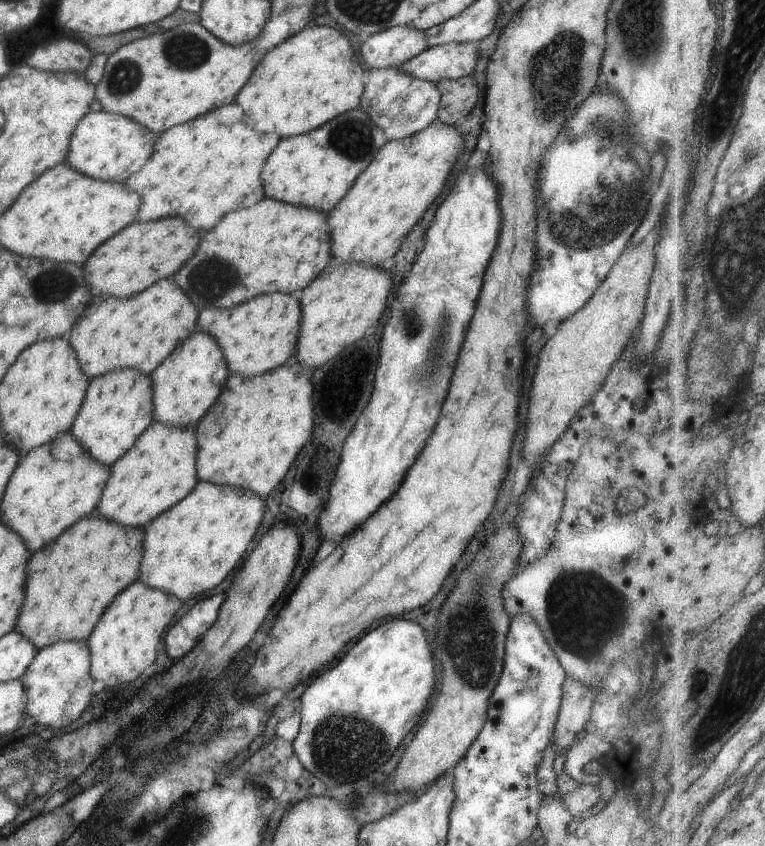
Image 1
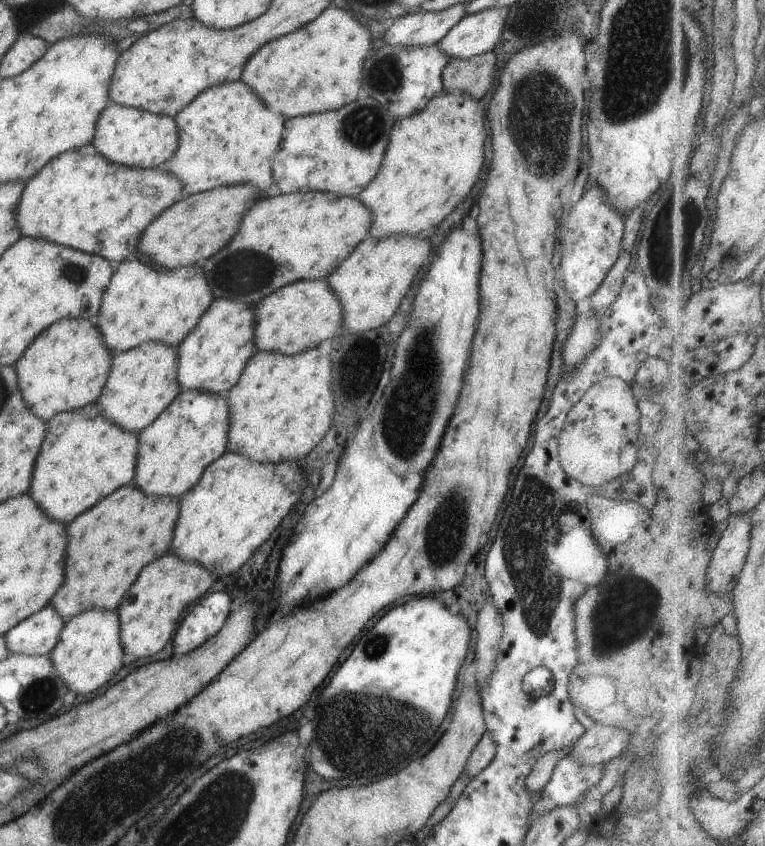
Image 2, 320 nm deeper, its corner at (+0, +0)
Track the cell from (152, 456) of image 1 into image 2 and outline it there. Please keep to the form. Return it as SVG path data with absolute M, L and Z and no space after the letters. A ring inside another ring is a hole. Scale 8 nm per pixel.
M195 389L181 391L149 426L137 433L135 486L151 496L181 496L199 482L205 467L225 452L227 426L223 396Z

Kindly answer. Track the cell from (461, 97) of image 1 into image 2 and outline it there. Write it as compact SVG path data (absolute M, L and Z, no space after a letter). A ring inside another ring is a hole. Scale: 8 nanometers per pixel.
M493 50L464 59L449 57L442 70L442 88L445 91L461 91L479 100L492 87L493 68Z

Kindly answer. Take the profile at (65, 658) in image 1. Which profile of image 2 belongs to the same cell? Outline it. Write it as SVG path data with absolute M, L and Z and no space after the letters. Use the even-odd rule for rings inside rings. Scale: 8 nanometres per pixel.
M93 608L87 612L81 612L77 616L72 616L65 620L65 624L58 636L56 645L48 652L52 665L57 674L63 679L71 692L71 696L75 694L89 694L93 690L97 690L99 686L103 686L105 682L109 682L117 671L123 666L121 664L121 656L125 655L120 640L120 624L115 610L101 610L101 608Z

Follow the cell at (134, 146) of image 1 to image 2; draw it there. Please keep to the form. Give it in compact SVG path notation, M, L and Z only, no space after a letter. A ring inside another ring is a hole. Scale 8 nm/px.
M109 103L97 117L94 137L90 143L96 152L110 163L128 167L157 168L178 148L178 130L172 116Z

